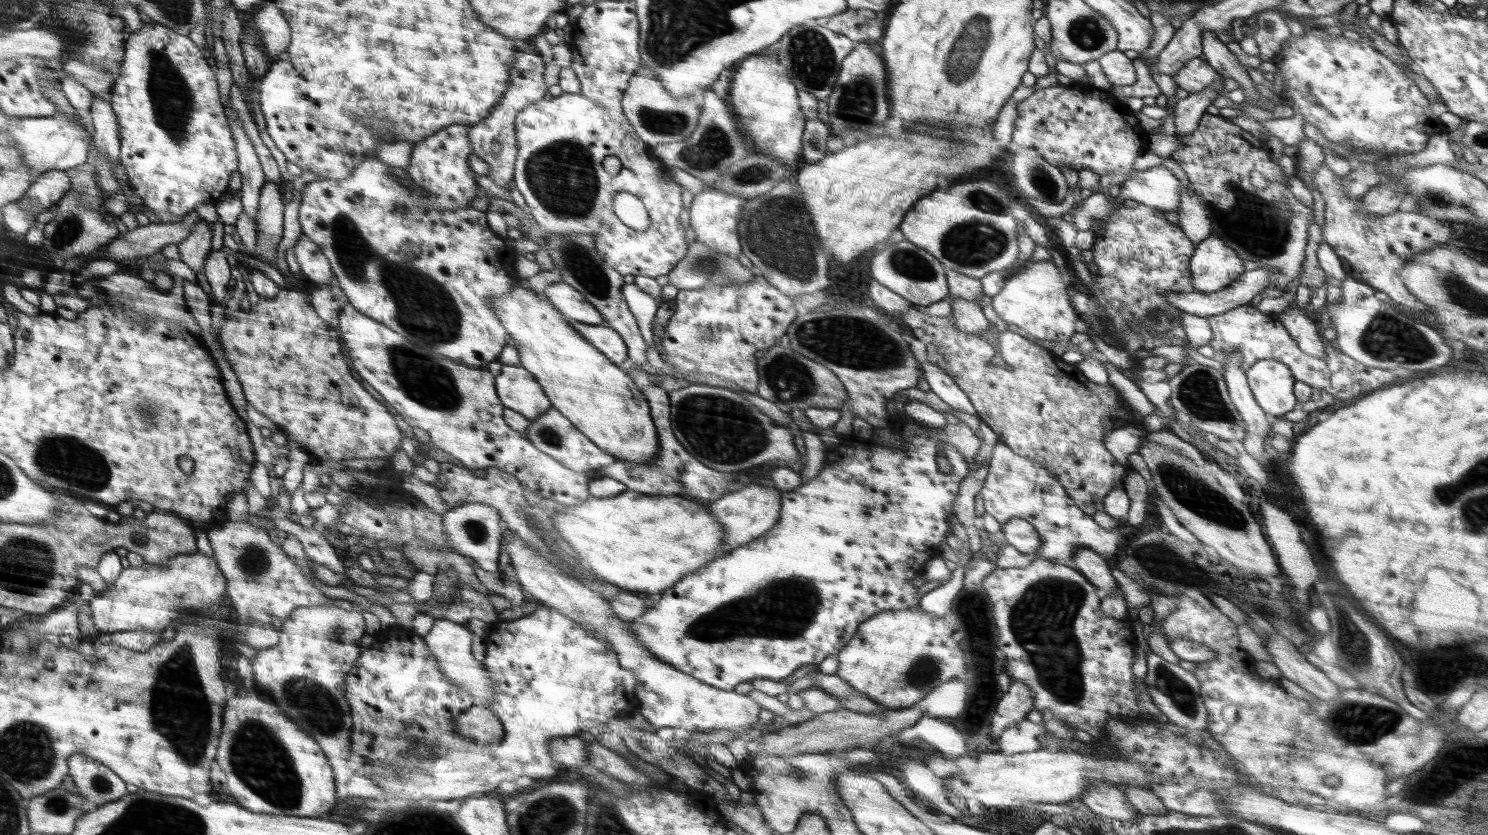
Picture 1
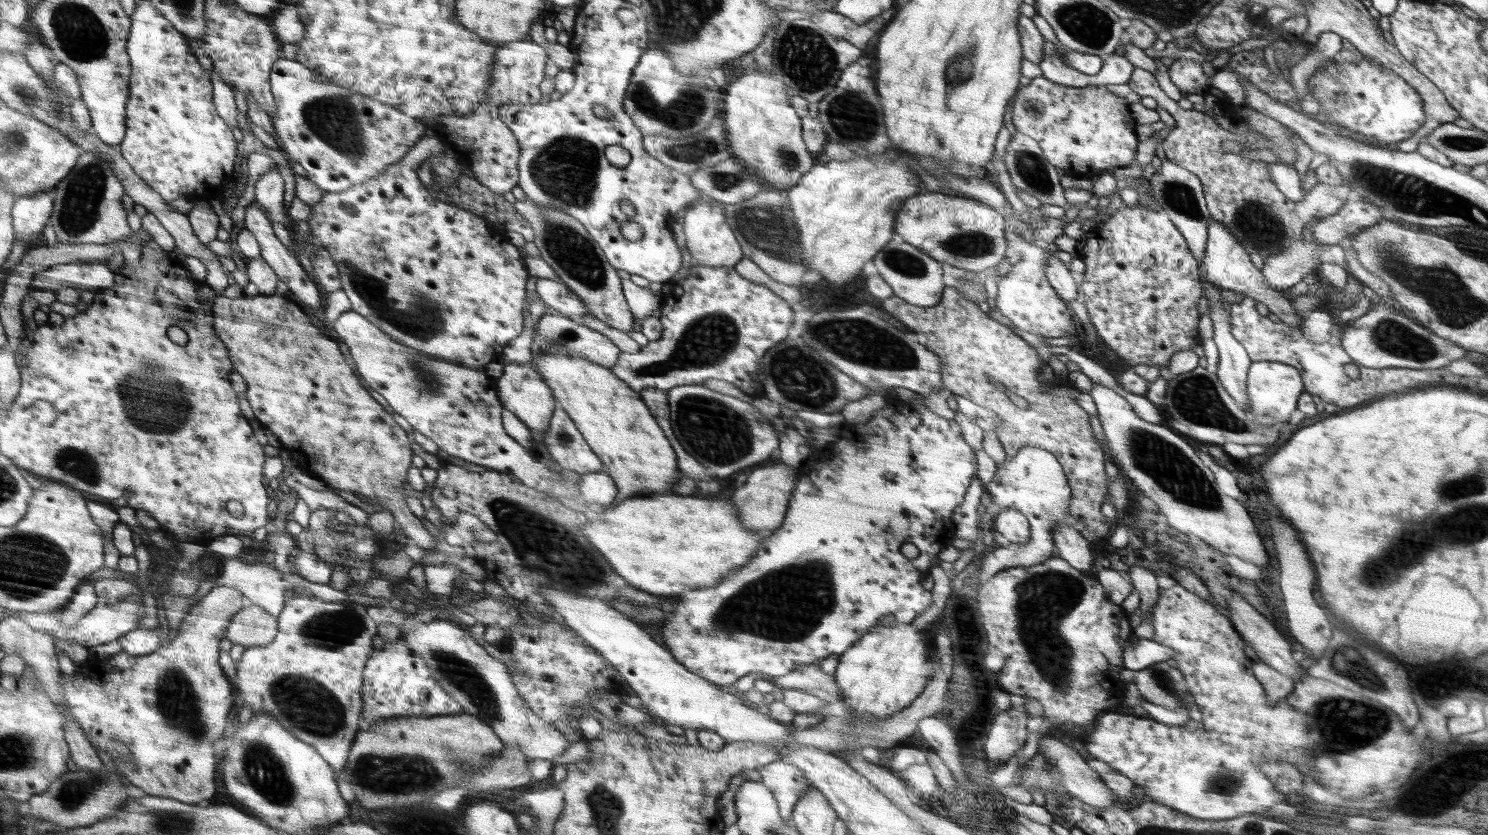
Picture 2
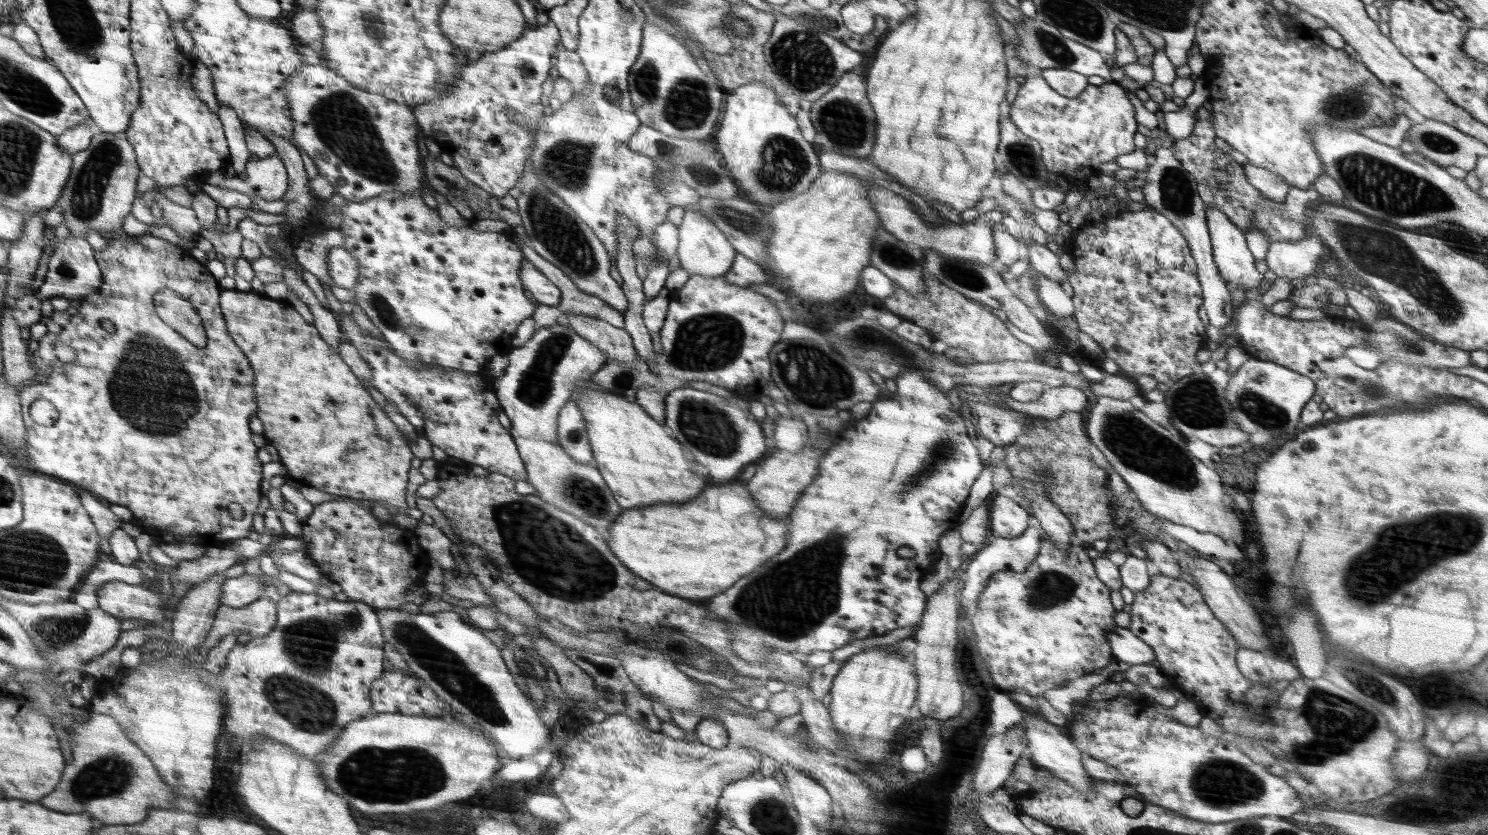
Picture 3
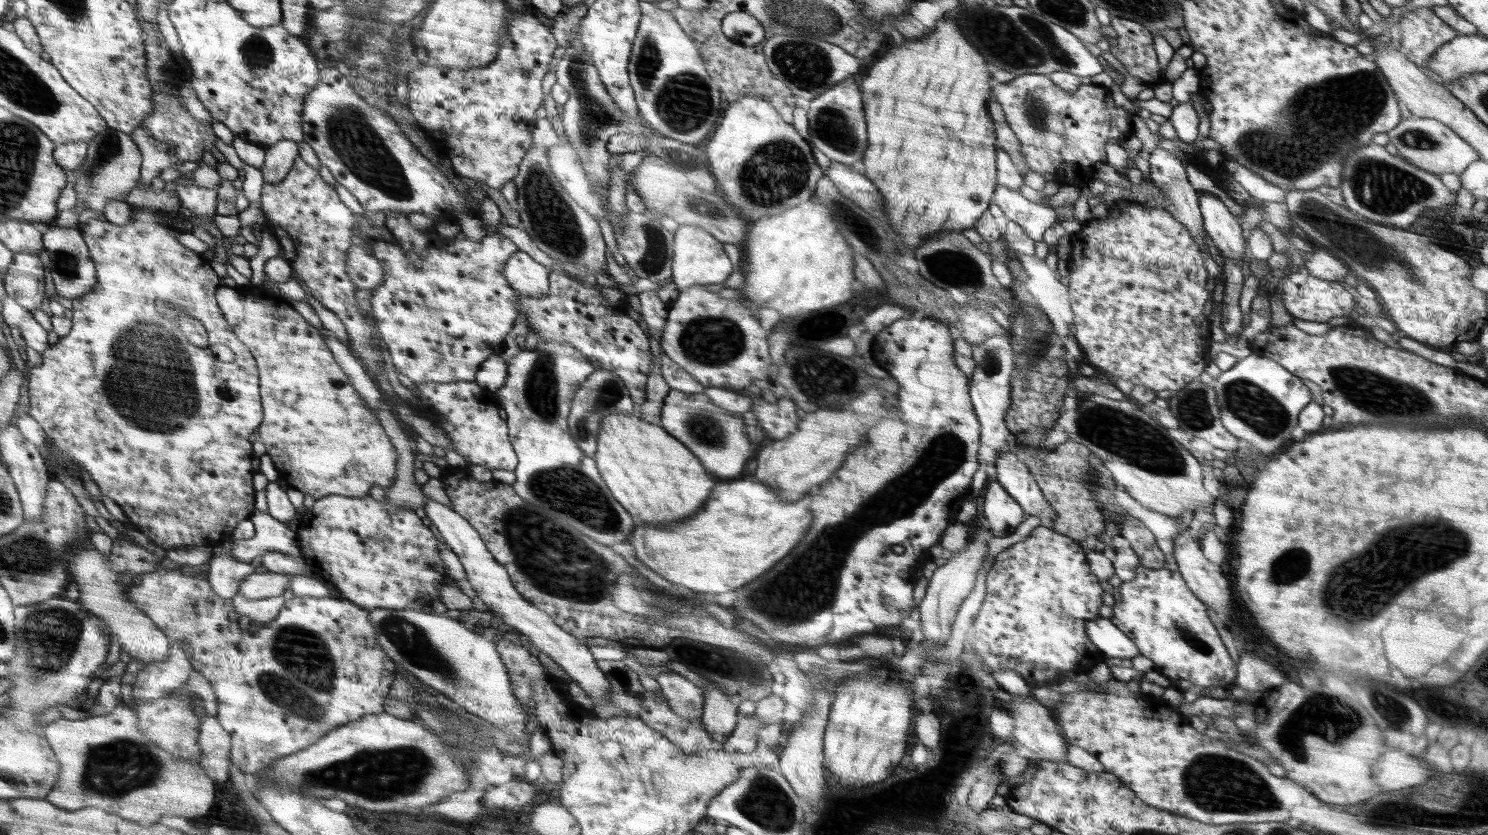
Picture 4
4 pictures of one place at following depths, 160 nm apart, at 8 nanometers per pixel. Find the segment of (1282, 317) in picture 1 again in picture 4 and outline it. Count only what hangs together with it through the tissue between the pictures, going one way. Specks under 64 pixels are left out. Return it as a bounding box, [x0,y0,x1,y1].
[1199,193,1246,266]

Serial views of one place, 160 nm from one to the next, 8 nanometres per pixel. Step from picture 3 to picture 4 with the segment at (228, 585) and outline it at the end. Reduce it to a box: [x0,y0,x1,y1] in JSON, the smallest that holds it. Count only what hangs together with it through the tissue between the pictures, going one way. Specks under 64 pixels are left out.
[238,571,291,600]

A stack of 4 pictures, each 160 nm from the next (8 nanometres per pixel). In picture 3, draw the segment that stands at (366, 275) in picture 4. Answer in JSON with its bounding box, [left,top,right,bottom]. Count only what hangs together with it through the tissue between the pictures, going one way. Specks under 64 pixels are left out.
[327,247,361,289]

